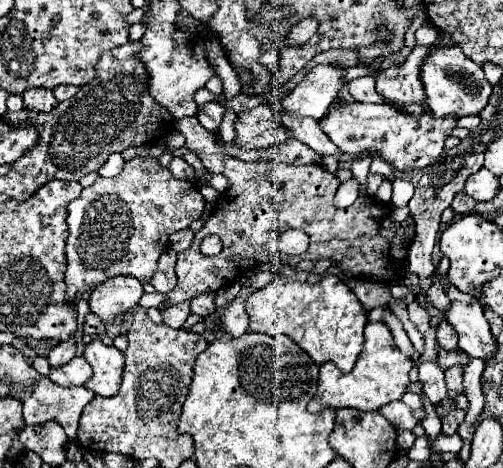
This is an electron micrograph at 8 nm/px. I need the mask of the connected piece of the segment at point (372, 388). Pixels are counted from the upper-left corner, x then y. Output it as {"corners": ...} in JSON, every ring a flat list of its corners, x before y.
{"corners":[[369,321,365,325,365,343,363,351,357,357,357,363,351,373,341,373,333,363,321,365,319,371,319,391,317,395,309,401,307,411,309,413,319,413,321,409,357,409,357,411,377,411,383,405,391,401,399,401,407,387,411,385,409,371,413,367,413,361,407,359,399,347,393,341,393,335,389,327,383,321]]}

